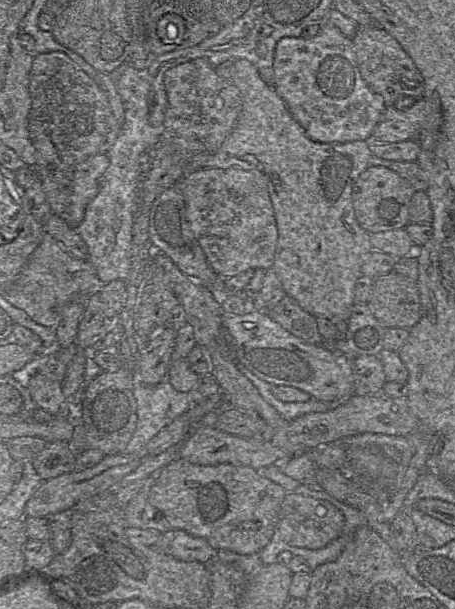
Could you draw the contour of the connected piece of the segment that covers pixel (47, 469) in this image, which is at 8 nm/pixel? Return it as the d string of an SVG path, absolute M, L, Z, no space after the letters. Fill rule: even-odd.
M54 441L48 444L32 463L37 474L46 481L75 471L76 460L68 441Z

